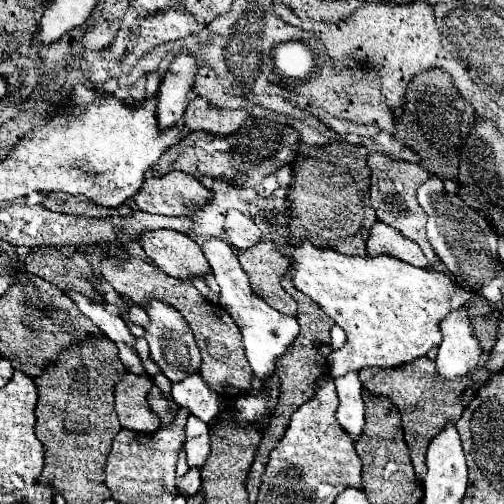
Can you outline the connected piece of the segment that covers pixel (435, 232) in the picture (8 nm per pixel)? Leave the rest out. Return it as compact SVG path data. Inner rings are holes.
M432 176L418 188L418 204L428 214L428 242L432 244L440 262L456 276L456 282L464 288L480 290L496 276L498 262L498 236L490 224L468 208L456 194L444 194L442 180Z

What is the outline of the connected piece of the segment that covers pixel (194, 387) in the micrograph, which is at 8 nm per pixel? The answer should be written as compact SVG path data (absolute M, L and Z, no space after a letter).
M192 374L186 380L172 384L172 398L178 406L188 408L194 416L204 420L206 424L210 424L210 420L220 410L224 410L230 405L227 397L218 396L216 392L212 392L204 384L204 380L200 380L198 374Z

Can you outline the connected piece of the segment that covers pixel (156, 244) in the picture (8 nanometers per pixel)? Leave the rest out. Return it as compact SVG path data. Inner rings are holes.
M150 230L142 232L140 244L152 262L168 276L190 280L210 274L210 264L202 248L186 234L174 230Z

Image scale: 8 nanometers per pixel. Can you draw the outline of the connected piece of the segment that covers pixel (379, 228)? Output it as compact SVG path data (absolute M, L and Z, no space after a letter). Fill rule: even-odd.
M378 222L372 226L372 232L366 240L366 254L376 256L376 254L388 254L394 258L400 258L412 266L418 268L428 268L428 262L422 254L422 250L418 248L416 242L404 238L398 230Z

